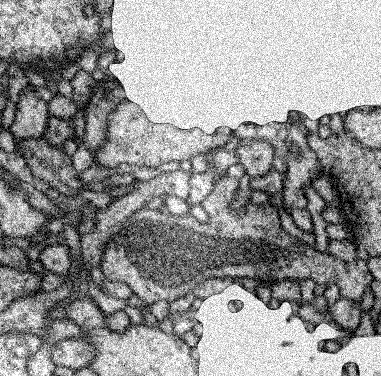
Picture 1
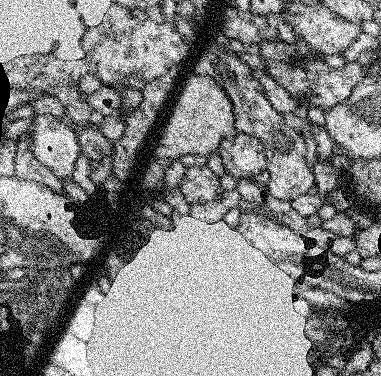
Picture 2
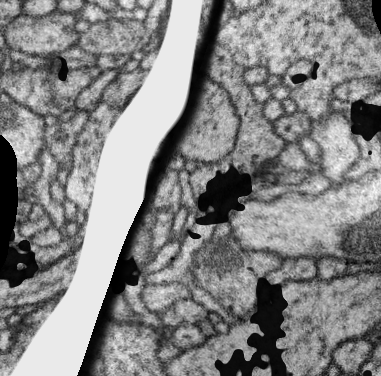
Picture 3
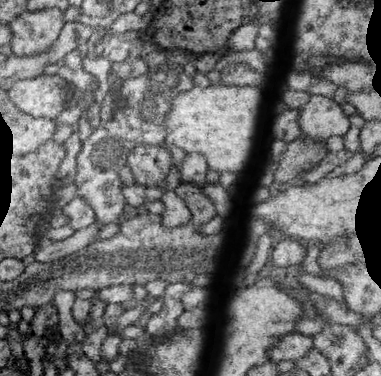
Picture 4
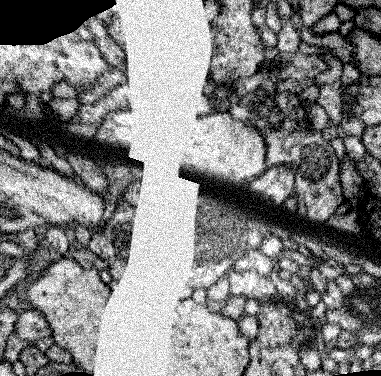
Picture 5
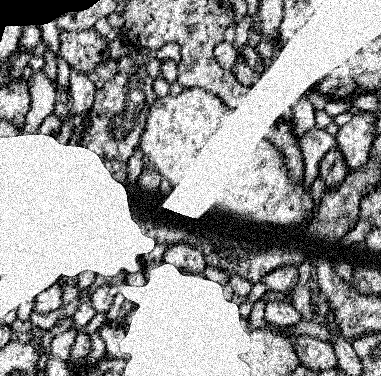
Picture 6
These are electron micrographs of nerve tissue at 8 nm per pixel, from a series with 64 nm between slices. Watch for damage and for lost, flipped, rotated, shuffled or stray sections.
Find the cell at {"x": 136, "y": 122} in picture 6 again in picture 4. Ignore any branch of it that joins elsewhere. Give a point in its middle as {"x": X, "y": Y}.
{"x": 142, "y": 101}

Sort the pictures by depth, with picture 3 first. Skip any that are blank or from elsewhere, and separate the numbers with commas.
3, 2, 5, 4, 1, 6

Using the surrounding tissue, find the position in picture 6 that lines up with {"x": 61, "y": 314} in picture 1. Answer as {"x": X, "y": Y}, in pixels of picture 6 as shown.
{"x": 335, "y": 314}

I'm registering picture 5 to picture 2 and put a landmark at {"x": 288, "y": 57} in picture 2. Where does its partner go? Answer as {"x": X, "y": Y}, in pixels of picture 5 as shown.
{"x": 333, "y": 83}

